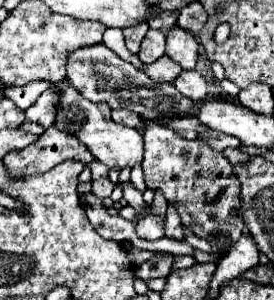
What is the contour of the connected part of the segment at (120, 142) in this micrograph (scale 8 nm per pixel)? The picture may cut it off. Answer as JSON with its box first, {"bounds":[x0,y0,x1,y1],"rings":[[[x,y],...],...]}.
{"bounds":[54,81,144,169],"rings":[[[56,81],[54,89],[58,89],[58,113],[56,113],[56,123],[54,123],[56,129],[68,129],[70,133],[74,133],[78,141],[88,145],[92,155],[108,167],[122,169],[126,165],[132,167],[136,161],[142,161],[142,155],[144,155],[142,133],[132,127],[118,125],[110,117],[110,107],[106,103],[96,105],[96,103],[86,101],[68,81],[60,81],[60,83]]]}

